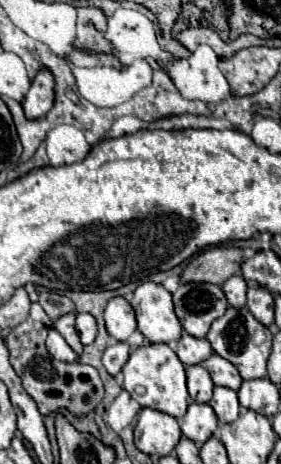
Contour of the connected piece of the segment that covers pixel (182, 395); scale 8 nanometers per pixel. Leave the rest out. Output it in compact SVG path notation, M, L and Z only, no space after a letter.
M144 344L144 346L140 346L138 350L134 350L130 354L128 362L122 368L122 374L124 374L124 388L130 392L130 396L142 408L152 408L152 410L170 414L174 418L182 418L186 414L190 396L186 390L184 366L168 344Z

